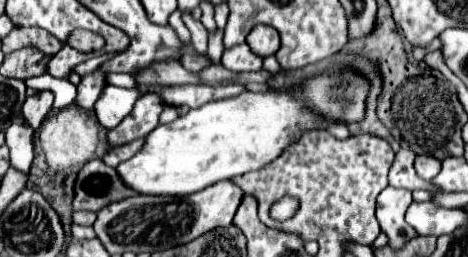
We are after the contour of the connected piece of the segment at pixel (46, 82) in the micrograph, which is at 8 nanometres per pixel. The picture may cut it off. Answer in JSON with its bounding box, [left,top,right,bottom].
[26,75,76,109]

